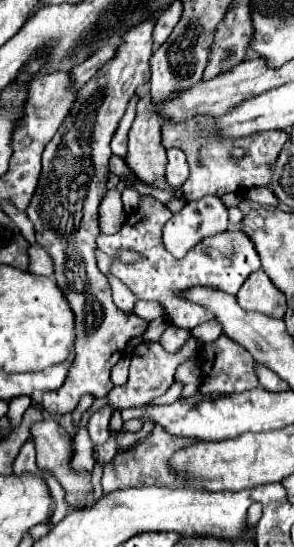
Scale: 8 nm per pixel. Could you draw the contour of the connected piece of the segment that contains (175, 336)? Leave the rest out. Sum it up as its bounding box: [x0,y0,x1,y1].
[160,324,192,353]

